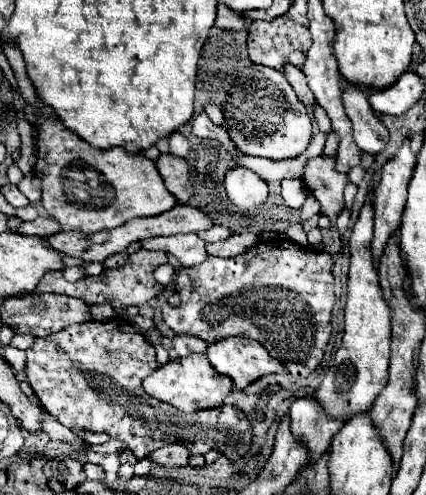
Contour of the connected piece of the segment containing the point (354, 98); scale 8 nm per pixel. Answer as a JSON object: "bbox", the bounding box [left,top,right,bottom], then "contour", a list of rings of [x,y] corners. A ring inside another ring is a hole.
{"bbox":[343,81,389,155],"contour":[[[343,81],[343,103],[349,119],[353,121],[353,139],[357,147],[363,153],[379,155],[389,141],[389,131],[371,109],[365,91]]]}

